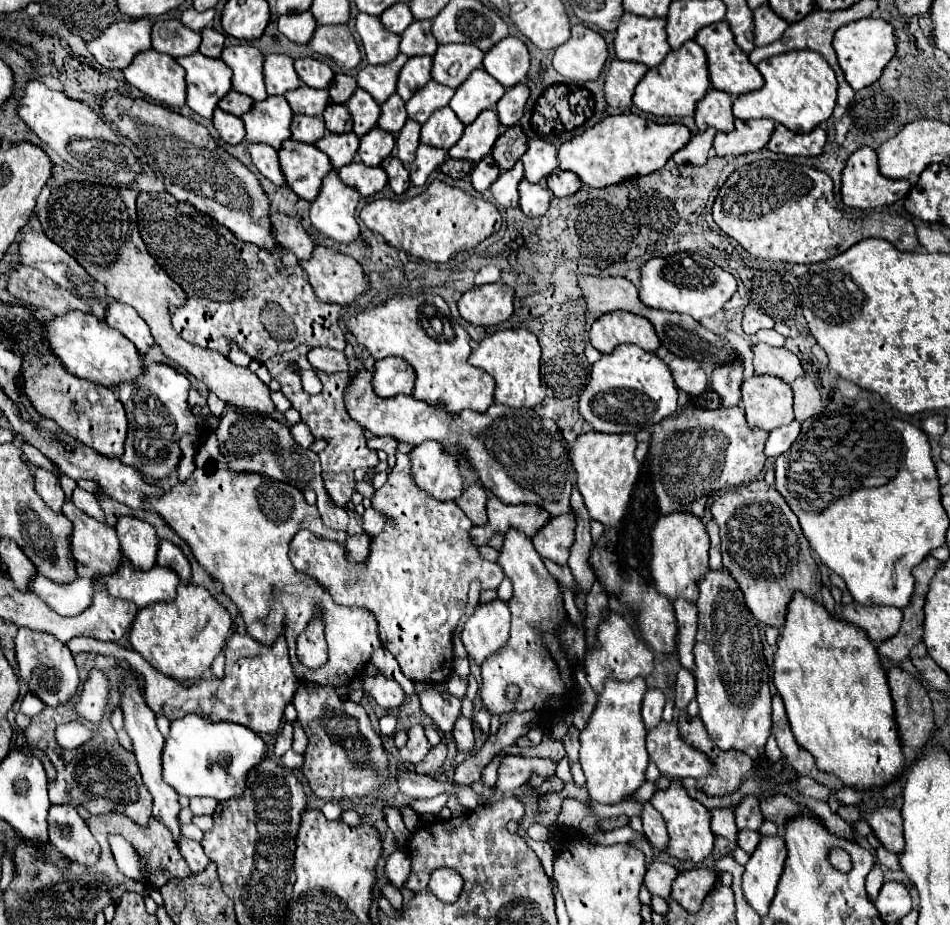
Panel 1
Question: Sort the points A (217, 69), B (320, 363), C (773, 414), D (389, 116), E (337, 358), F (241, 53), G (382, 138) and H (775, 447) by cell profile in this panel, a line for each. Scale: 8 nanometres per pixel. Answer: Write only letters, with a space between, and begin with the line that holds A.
A
B E
C
D
F
G
H

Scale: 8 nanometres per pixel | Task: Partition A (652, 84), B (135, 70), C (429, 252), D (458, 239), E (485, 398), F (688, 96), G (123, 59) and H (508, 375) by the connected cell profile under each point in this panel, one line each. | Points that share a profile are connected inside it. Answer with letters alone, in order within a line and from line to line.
A F
B
C D
E
G
H

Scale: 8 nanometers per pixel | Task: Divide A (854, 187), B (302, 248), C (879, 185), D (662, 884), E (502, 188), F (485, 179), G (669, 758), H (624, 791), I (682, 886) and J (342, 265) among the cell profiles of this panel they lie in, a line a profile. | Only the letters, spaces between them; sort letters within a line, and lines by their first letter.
A C
B
D
E
F
G
H
I
J

